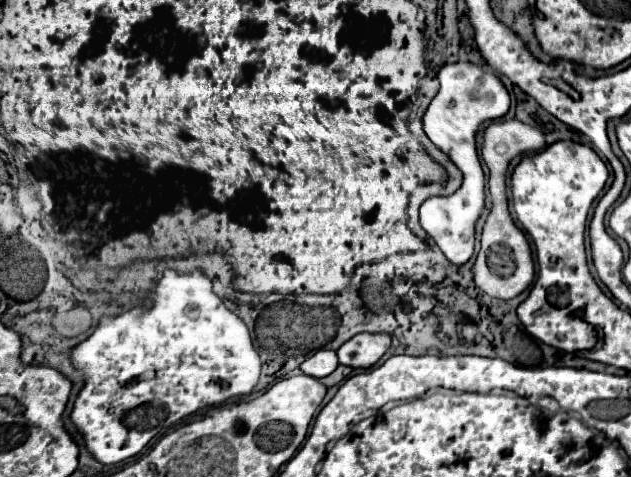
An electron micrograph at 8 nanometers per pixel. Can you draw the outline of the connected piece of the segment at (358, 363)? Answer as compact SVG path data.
M360 332L340 346L338 350L340 364L352 366L352 368L370 368L390 348L390 342L392 338L386 332L378 332L378 334Z

